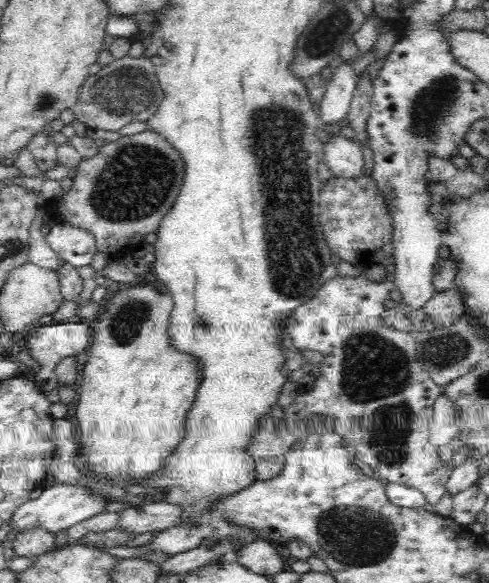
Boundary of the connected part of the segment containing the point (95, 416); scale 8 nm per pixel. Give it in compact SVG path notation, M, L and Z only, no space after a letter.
M136 283L124 286L120 292L110 300L106 314L100 316L98 324L91 330L91 344L86 348L88 360L84 366L84 378L81 379L82 386L77 386L78 408L72 409L72 418L78 418L78 443L84 444L80 446L80 454L86 458L86 465L90 466L94 472L100 472L108 478L112 478L114 482L126 482L126 484L136 484L144 478L152 478L154 470L158 471L165 466L165 459L171 456L184 435L184 425L187 422L188 412L192 405L196 402L196 394L201 386L201 366L197 364L197 360L191 354L177 352L169 344L169 319L171 318L171 310L173 309L173 300L168 294L159 294L156 287L150 283Z

